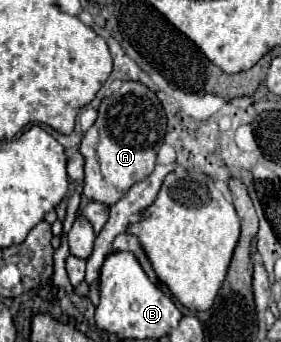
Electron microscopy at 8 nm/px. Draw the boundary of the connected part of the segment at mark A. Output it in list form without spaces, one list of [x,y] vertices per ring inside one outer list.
[[[124,81],[118,91],[102,99],[96,123],[82,137],[84,195],[92,201],[114,205],[136,181],[142,181],[154,171],[164,133],[166,115],[156,93],[138,81]]]

